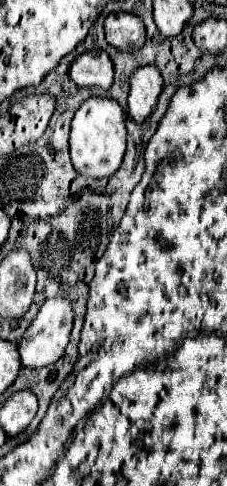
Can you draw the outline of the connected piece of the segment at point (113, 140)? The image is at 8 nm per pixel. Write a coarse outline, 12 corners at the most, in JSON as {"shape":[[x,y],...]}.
{"shape":[[89,98],[71,122],[73,168],[113,176],[125,156],[125,114]]}

